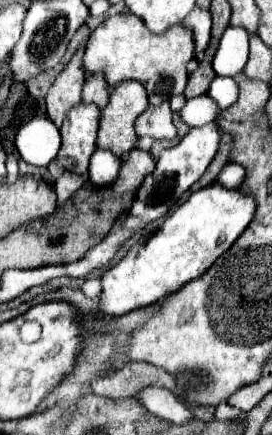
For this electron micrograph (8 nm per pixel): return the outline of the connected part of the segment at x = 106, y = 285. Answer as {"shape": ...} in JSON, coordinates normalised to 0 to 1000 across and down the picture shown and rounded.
{"shape":[[[801,416],[713,439],[699,457],[603,508],[574,540],[507,554],[449,600],[375,632],[368,715],[382,724],[456,724],[588,692],[735,637],[890,540],[934,485],[941,462],[926,448],[904,448],[890,434],[831,434]]]}

